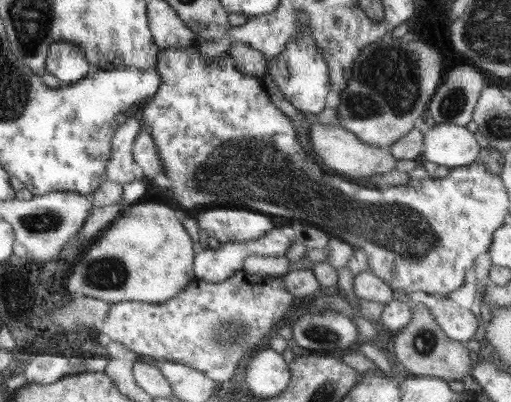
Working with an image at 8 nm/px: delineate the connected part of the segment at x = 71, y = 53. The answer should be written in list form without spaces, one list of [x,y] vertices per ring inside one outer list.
[[[59,41],[48,50],[47,72],[56,76],[61,85],[85,78],[91,65],[83,49],[72,42]]]

